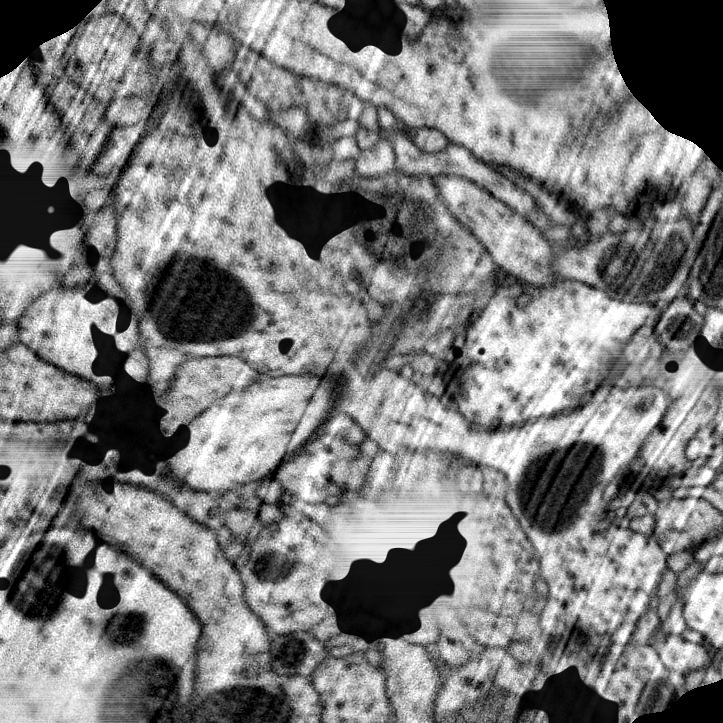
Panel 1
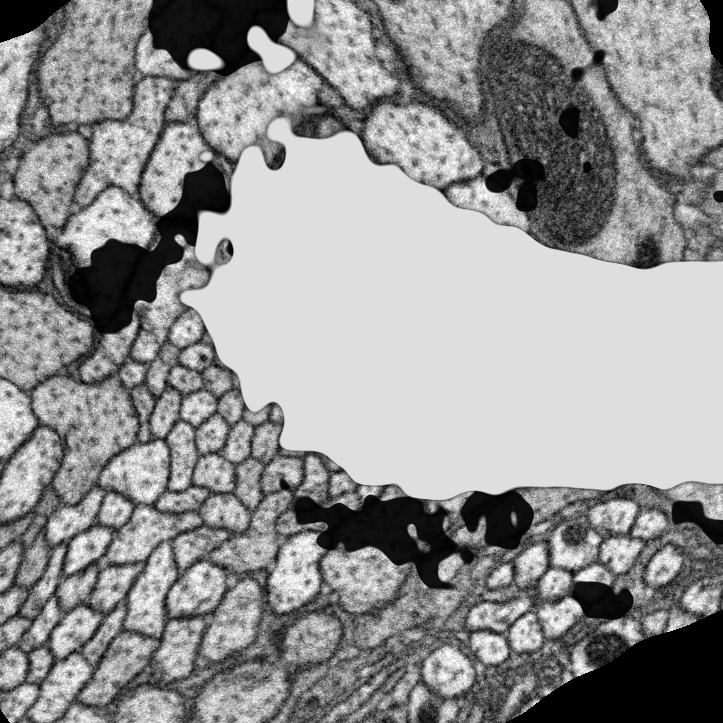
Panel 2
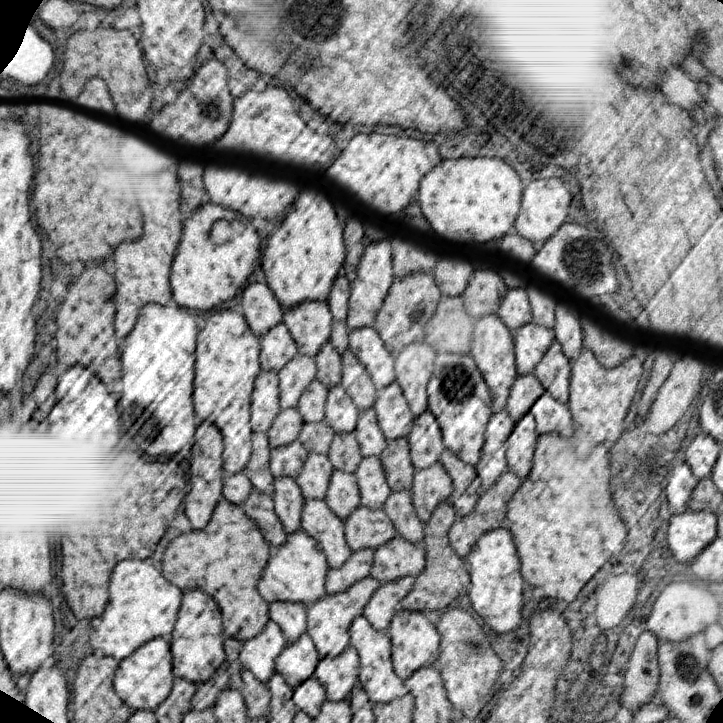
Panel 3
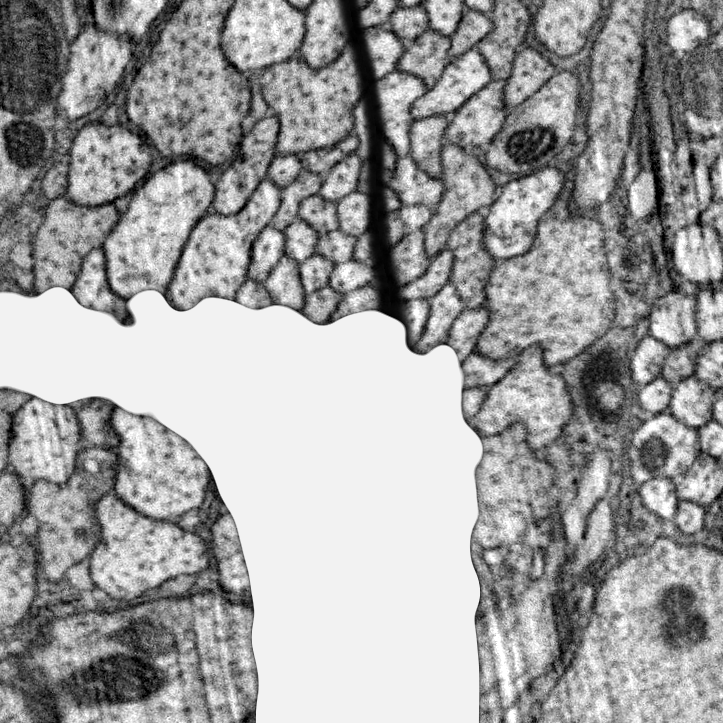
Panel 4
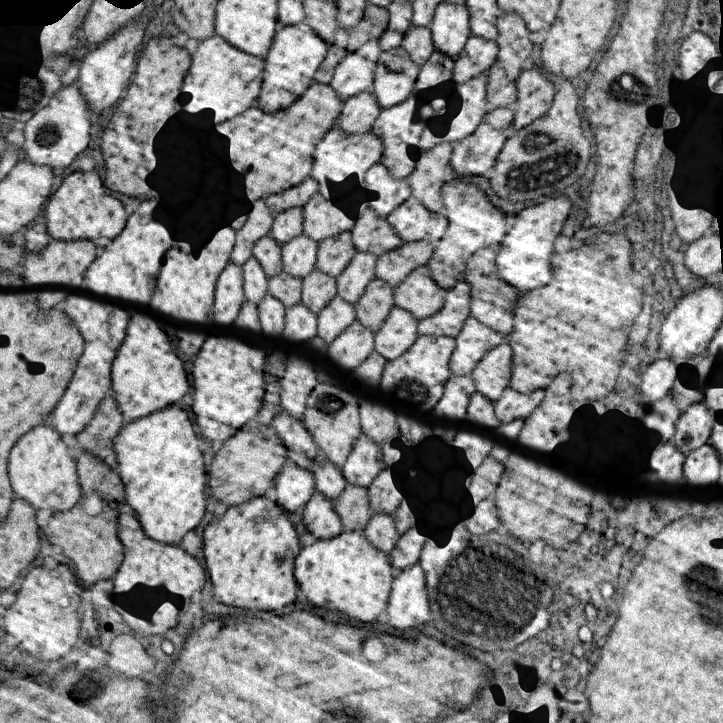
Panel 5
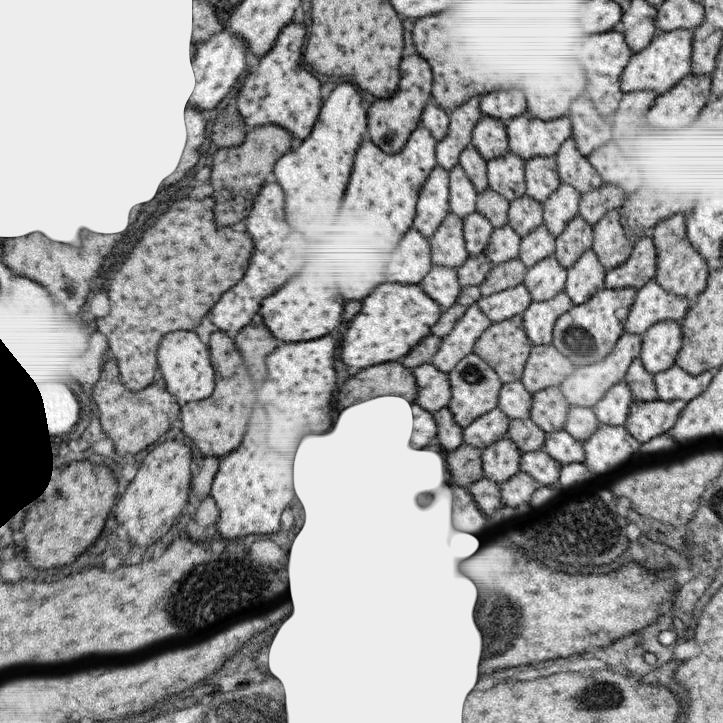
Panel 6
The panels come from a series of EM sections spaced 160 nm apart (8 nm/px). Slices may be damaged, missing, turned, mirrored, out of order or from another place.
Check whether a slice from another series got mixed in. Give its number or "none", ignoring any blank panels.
1

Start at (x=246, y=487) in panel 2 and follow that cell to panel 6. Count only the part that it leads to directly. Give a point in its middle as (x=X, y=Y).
(x=592, y=207)

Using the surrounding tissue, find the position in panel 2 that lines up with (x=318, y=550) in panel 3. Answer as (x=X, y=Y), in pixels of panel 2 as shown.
(x=166, y=480)

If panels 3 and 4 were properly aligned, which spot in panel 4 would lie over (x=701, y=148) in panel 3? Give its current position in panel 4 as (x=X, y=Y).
(x=493, y=722)

